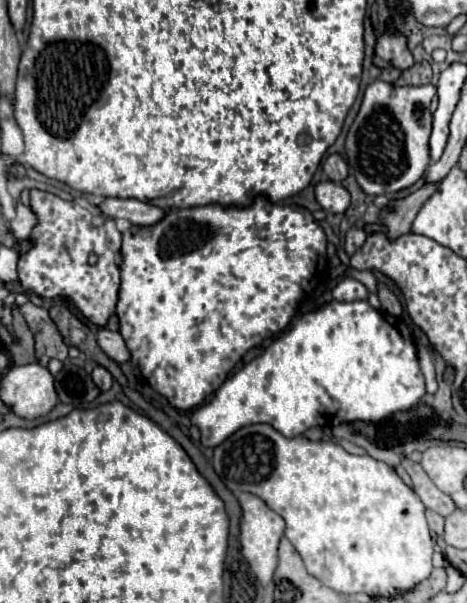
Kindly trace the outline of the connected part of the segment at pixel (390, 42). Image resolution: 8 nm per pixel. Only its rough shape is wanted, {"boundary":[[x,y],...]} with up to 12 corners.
{"boundary":[[383,34],[375,48],[377,66],[413,66],[403,36]]}

